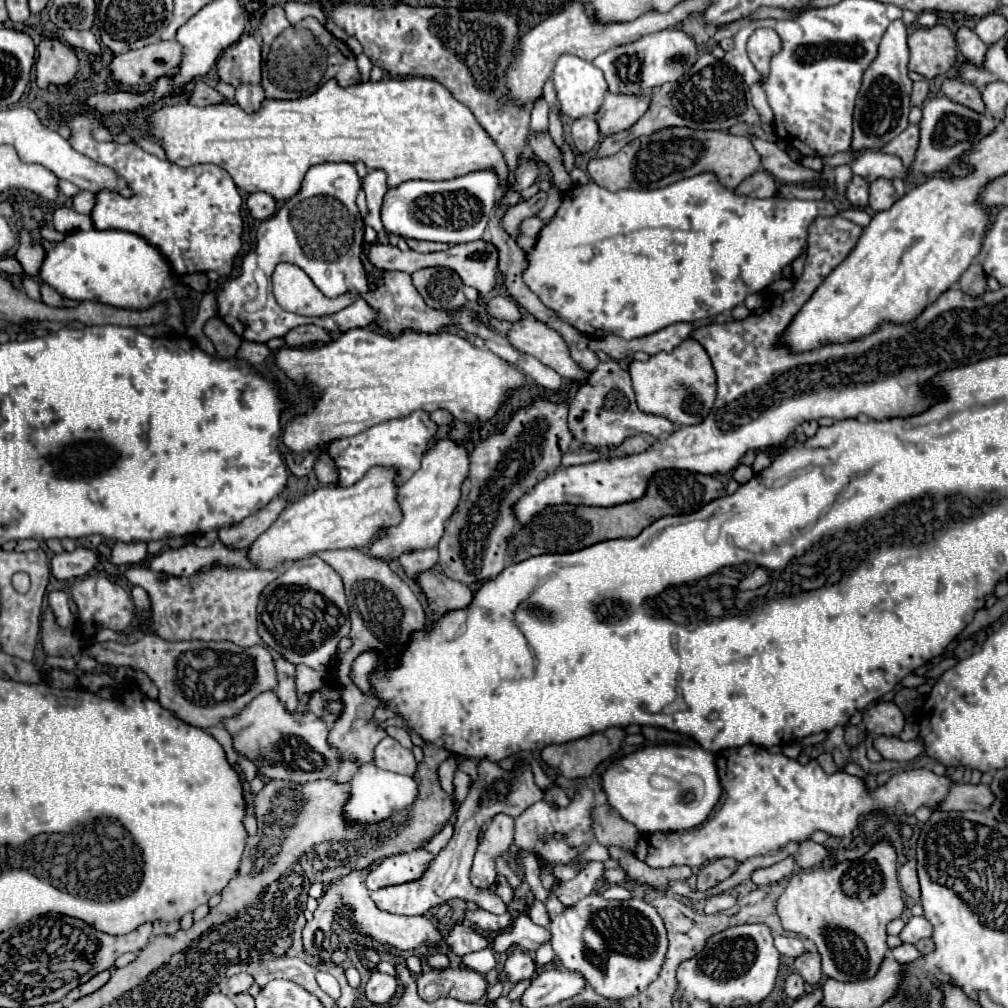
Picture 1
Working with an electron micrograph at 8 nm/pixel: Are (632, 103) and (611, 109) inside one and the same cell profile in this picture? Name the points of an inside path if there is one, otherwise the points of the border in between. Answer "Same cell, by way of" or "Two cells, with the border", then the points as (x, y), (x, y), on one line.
Same cell, by way of (621, 109)

